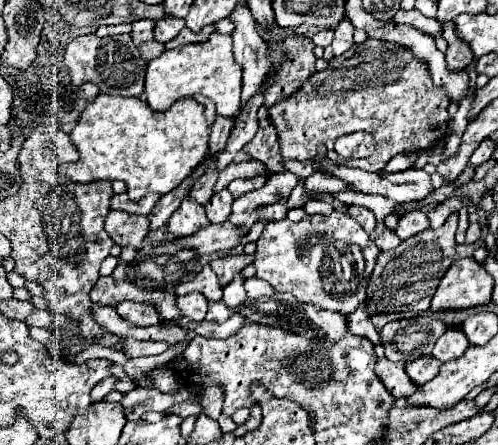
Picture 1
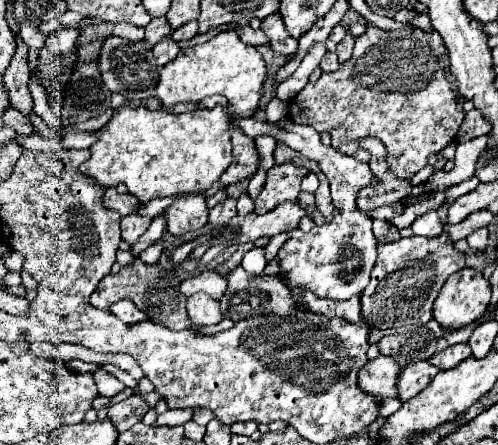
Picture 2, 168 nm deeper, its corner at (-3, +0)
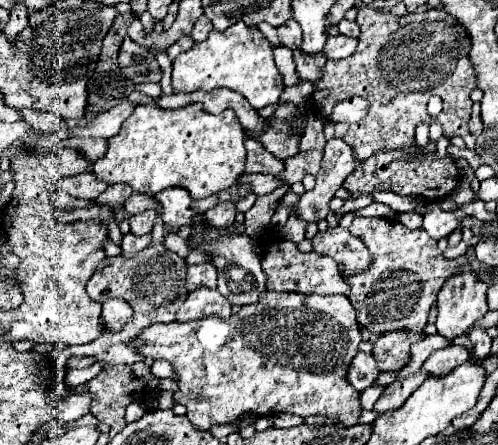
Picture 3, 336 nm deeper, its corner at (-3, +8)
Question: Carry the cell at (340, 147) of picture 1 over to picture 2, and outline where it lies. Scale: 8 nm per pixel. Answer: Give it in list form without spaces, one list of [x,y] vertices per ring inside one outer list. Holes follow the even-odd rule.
[[[372,138],[372,140],[364,140],[364,146],[368,148],[368,152],[372,152],[370,170],[374,174],[374,182],[358,192],[358,198],[356,198],[358,208],[366,212],[366,210],[380,208],[384,204],[396,204],[404,200],[406,194],[410,194],[412,184],[410,180],[400,180],[390,172],[384,158],[384,144]]]

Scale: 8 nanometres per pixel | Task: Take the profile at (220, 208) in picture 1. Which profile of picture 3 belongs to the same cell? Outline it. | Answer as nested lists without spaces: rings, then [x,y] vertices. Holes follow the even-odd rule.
[[[232,200],[218,202],[214,208],[204,212],[204,220],[208,220],[208,224],[214,228],[230,226],[234,222],[234,216],[236,216],[236,204]]]

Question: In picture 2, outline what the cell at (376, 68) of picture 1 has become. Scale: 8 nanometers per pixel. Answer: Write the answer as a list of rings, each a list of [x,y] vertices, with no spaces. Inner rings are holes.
[[[368,26],[366,32],[356,38],[352,60],[344,66],[340,64],[336,72],[322,72],[322,76],[314,84],[308,82],[294,100],[290,104],[290,118],[310,124],[318,132],[328,132],[332,136],[332,148],[340,154],[368,162],[366,150],[358,142],[368,136],[380,138],[386,146],[386,162],[392,172],[408,180],[426,166],[426,158],[430,154],[438,154],[456,140],[458,128],[464,120],[464,98],[460,96],[450,72],[448,48],[440,34],[432,28],[386,32],[376,26]]]

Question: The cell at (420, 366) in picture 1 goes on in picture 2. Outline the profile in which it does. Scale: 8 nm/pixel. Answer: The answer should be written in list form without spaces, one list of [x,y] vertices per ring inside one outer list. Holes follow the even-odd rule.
[[[416,362],[408,368],[404,368],[396,380],[398,400],[408,402],[410,398],[414,398],[418,392],[422,392],[430,384],[430,380],[436,374],[438,374],[438,370],[430,362]]]

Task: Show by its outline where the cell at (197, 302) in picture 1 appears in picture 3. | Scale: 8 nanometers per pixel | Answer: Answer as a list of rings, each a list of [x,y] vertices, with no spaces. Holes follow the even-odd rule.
[[[200,286],[188,294],[186,302],[176,312],[176,320],[190,322],[190,320],[202,320],[208,316],[228,318],[230,314],[232,314],[230,304],[228,304],[228,300],[224,300],[224,296],[218,290]]]

